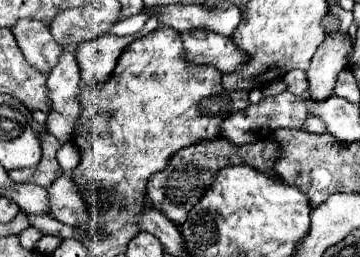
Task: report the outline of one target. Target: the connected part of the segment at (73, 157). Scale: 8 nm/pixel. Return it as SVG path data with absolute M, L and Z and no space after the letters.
M67 142L67 144L63 144L61 150L57 152L57 160L59 160L59 166L61 166L63 170L71 172L71 170L77 168L77 164L79 164L79 160L81 160L81 154L79 154L79 150L77 150L77 146L75 146L73 142Z

